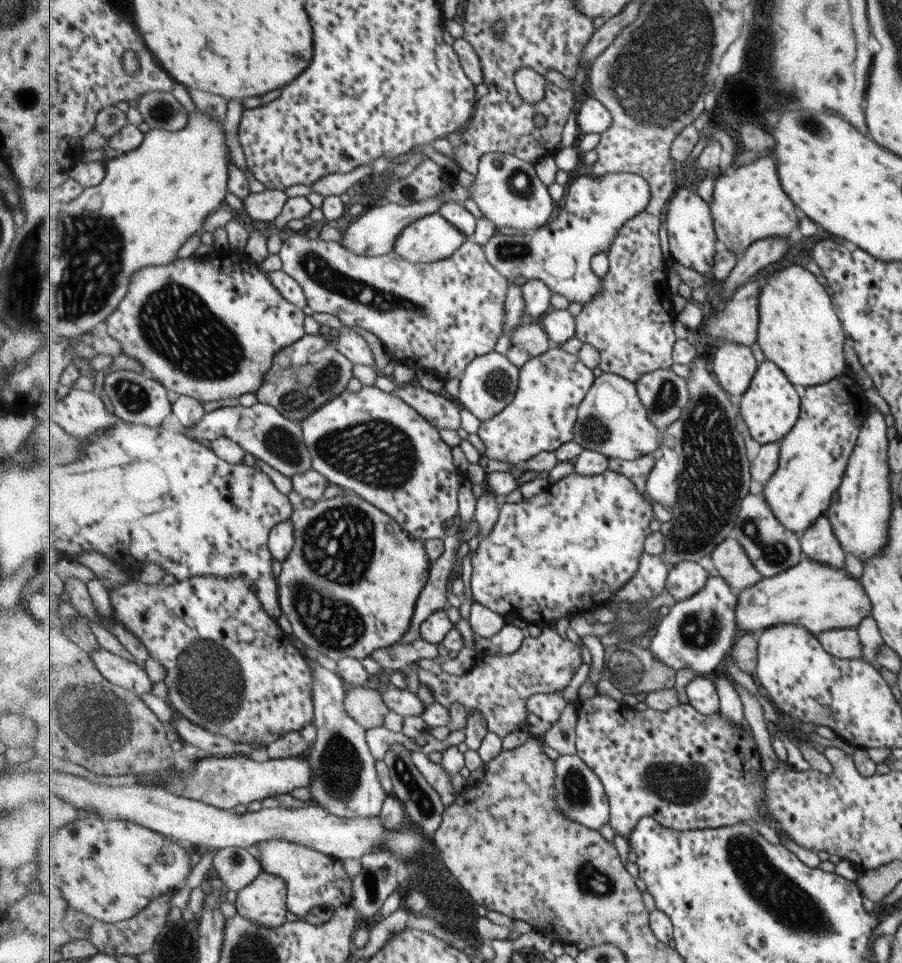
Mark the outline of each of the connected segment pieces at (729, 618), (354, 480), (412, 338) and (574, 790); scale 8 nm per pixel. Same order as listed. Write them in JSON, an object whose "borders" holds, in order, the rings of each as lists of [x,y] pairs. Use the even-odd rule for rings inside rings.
{"borders":[[[[710,576],[707,584],[695,596],[675,602],[670,611],[660,620],[658,627],[650,633],[650,648],[655,656],[666,662],[676,671],[689,668],[698,675],[712,676],[722,669],[723,663],[730,659],[741,632],[738,627],[739,596],[733,594],[732,586],[721,576]]],[[[362,387],[356,393],[345,391],[339,398],[329,401],[325,406],[317,409],[310,417],[307,417],[300,424],[302,426],[305,442],[313,459],[315,471],[323,473],[332,483],[340,485],[349,491],[355,491],[363,499],[371,504],[374,504],[379,510],[386,512],[389,516],[394,517],[396,521],[408,533],[411,533],[415,538],[422,541],[429,539],[443,539],[447,534],[451,533],[451,525],[445,525],[445,522],[453,520],[455,516],[460,514],[460,502],[458,494],[463,488],[463,480],[465,477],[457,470],[455,466],[455,458],[451,456],[451,446],[441,438],[439,429],[435,428],[424,416],[419,416],[418,412],[407,401],[404,401],[399,395],[385,393],[377,387]]],[[[287,231],[284,235],[279,252],[281,270],[303,287],[308,306],[315,312],[335,315],[347,327],[358,326],[373,333],[391,360],[403,363],[416,372],[435,371],[443,379],[460,379],[475,358],[495,350],[497,338],[504,334],[508,323],[506,298],[509,280],[490,263],[486,249],[470,238],[449,258],[413,264],[397,253],[358,257],[340,242],[323,242],[303,232]]],[[[578,754],[561,755],[556,762],[556,801],[558,807],[574,821],[587,825],[589,828],[601,830],[610,822],[610,796],[599,775]]]]}

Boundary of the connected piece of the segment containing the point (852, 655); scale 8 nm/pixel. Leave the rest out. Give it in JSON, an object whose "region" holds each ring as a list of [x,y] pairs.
{"region":[[[831,629],[817,635],[821,645],[831,656],[839,659],[861,659],[860,642],[855,629]]]}

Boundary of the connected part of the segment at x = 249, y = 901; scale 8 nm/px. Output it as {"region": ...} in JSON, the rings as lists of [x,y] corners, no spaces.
{"region":[[[268,870],[237,893],[235,904],[238,914],[270,929],[282,927],[290,911],[285,881]]]}

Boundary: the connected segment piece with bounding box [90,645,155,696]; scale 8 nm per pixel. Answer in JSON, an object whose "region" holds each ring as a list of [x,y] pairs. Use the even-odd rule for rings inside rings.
{"region":[[[100,645],[90,652],[90,657],[99,672],[102,672],[102,675],[113,684],[129,689],[137,696],[151,692],[155,682],[137,661],[109,652]]]}

